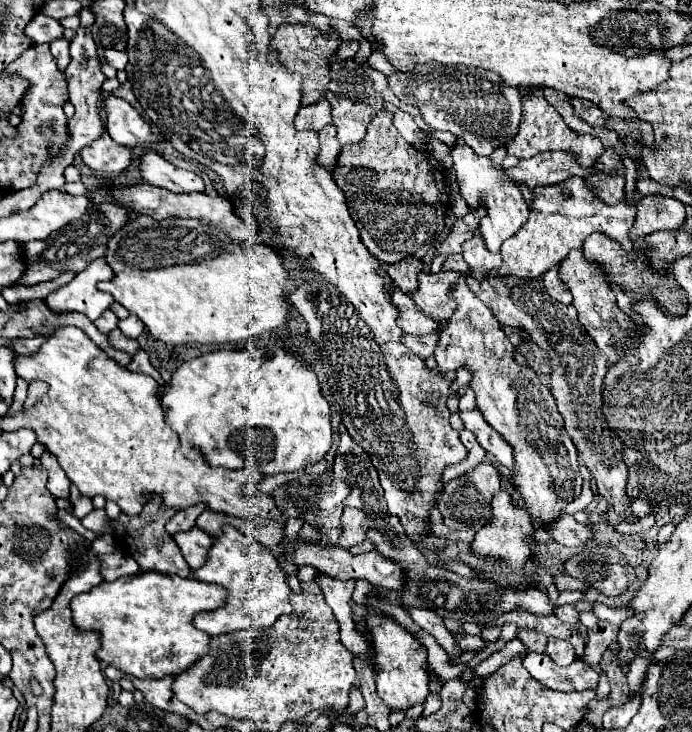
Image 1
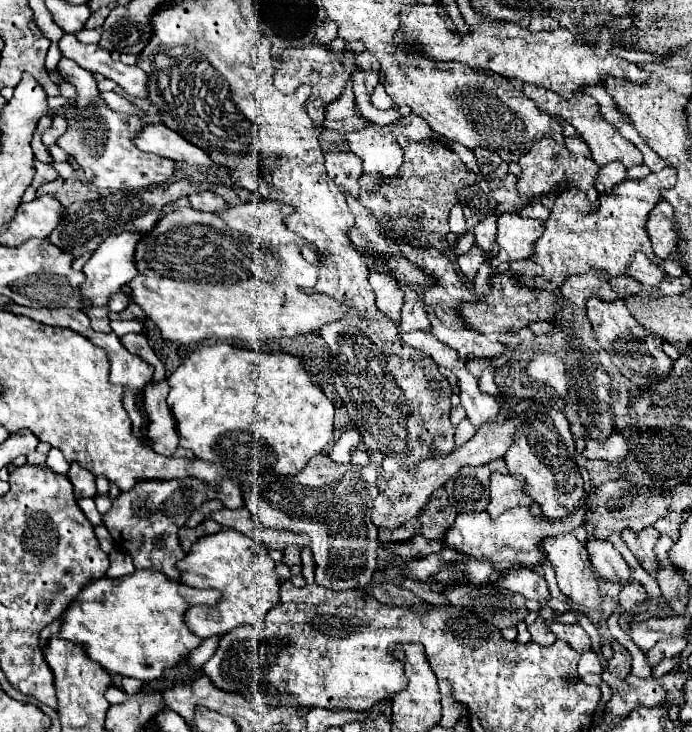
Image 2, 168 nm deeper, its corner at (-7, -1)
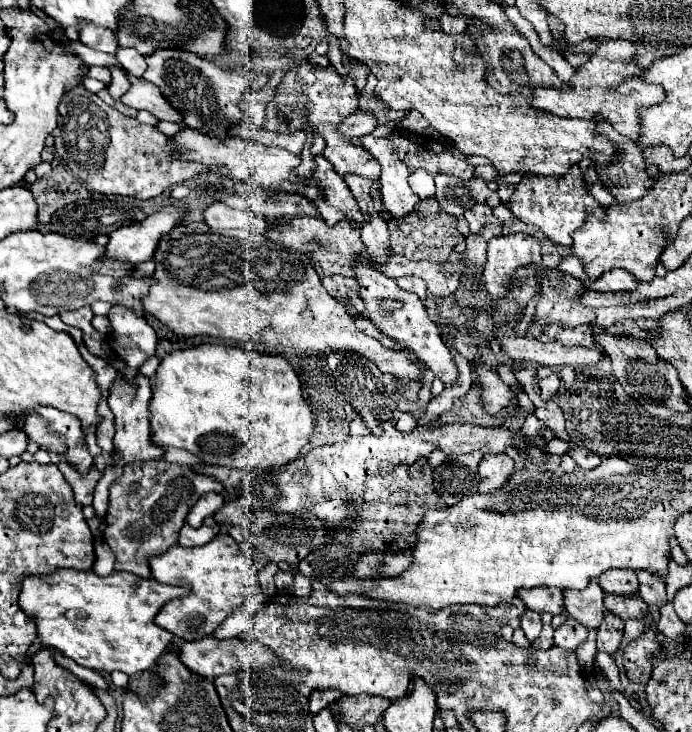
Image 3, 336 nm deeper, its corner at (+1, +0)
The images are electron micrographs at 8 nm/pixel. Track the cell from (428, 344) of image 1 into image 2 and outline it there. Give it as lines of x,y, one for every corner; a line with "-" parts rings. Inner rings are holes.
408,289
398,329
402,333
410,333
410,331
428,331
428,327
430,323
426,319
424,305
420,303
420,289

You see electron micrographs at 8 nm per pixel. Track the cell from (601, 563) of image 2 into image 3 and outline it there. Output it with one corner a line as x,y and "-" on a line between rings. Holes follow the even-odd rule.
610,570
610,572
604,572
598,580
600,580
602,590
608,592
608,594
616,594
616,596
638,594
638,578
636,578
634,572

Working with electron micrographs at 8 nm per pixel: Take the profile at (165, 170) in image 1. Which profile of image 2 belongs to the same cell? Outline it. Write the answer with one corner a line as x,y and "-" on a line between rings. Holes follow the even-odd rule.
214,191
192,193
192,195
188,195
188,201
192,203
194,209
198,209
198,211
210,211
210,213
226,207
226,201
218,193
214,193

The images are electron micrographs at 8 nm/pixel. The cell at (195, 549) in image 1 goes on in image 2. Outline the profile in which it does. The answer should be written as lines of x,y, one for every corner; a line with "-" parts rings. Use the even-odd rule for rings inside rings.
182,527
180,533
178,533
178,539
180,539
180,545
182,549
188,553
192,549
192,545
202,537
202,531
200,529
188,529
188,527

